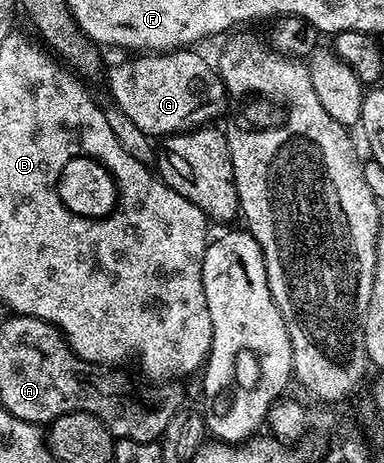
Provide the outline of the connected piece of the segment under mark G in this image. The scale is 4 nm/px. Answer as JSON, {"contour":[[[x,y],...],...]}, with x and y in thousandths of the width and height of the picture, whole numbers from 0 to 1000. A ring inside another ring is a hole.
{"contour":[[[453,108],[406,117],[372,117],[305,136],[276,153],[273,171],[289,199],[286,214],[318,238],[331,255],[359,272],[391,298],[419,298],[453,285],[490,285],[505,276],[542,270],[565,248],[591,233],[586,181],[568,149],[534,130],[503,130],[492,138],[495,114],[482,108]]]}

